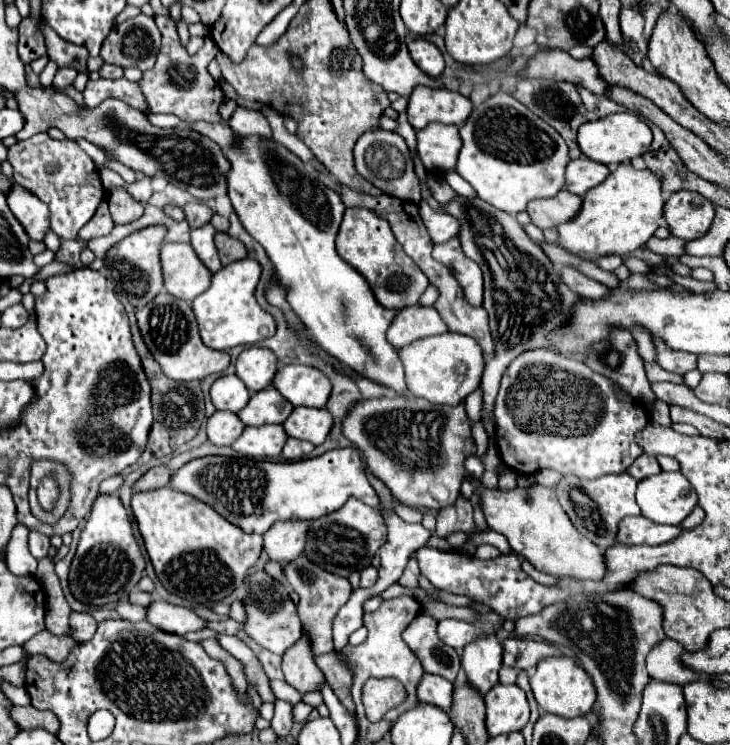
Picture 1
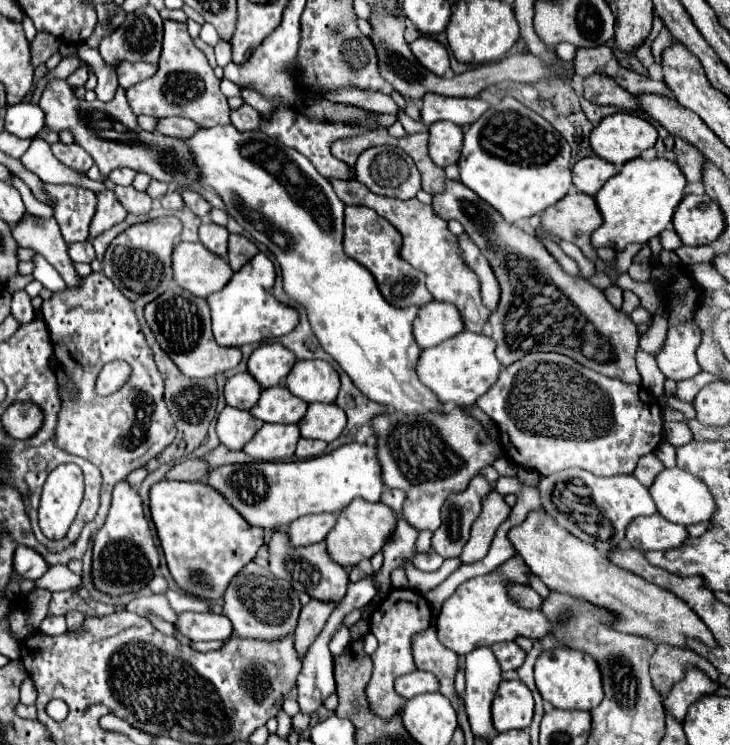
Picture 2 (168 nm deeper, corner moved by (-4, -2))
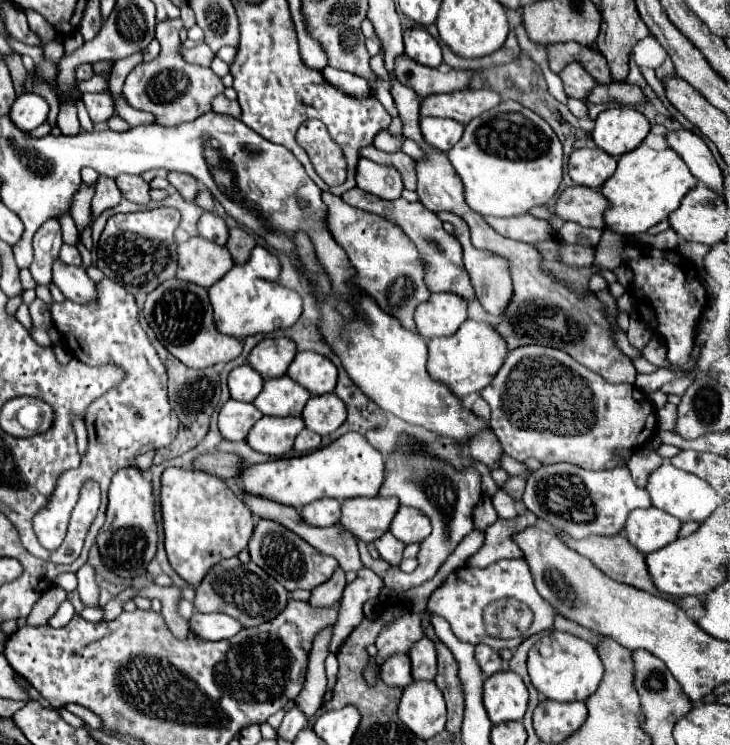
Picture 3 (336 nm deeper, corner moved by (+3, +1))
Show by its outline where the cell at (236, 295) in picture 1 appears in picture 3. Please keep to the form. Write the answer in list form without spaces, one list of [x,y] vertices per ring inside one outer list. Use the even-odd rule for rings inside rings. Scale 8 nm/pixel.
[[[258,245],[254,247],[254,251],[244,265],[234,265],[220,281],[216,281],[208,289],[210,303],[214,307],[214,321],[220,333],[246,339],[256,333],[272,333],[276,329],[288,329],[298,321],[302,313],[302,297],[296,291],[274,283],[278,281],[280,269],[282,267],[278,257]]]

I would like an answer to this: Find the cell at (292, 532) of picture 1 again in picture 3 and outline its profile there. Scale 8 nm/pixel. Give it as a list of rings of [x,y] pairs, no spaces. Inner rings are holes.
[[[320,499],[312,501],[302,509],[302,517],[308,525],[314,527],[330,527],[340,521],[340,505],[342,501],[338,499]]]

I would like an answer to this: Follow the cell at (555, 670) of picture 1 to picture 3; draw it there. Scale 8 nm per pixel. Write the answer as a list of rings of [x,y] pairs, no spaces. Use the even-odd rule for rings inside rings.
[[[552,631],[550,635],[544,635],[540,641],[536,641],[528,653],[528,675],[532,679],[532,685],[538,689],[540,697],[554,699],[554,701],[586,701],[600,685],[602,681],[602,661],[596,653],[596,649],[572,635],[562,631]]]

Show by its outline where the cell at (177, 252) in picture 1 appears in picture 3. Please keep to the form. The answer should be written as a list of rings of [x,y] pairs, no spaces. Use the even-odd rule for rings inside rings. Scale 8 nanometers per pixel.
[[[182,213],[178,228],[174,233],[178,252],[178,273],[176,277],[188,283],[196,283],[202,287],[214,285],[220,277],[224,277],[234,261],[226,247],[216,245],[200,235],[190,235],[182,229]]]

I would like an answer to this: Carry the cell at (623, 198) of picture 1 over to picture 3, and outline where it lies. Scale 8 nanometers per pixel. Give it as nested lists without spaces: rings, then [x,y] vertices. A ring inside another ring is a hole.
[[[640,145],[618,159],[618,169],[612,179],[602,185],[602,193],[610,201],[610,209],[604,213],[606,227],[620,235],[644,233],[652,225],[666,219],[674,209],[678,209],[682,197],[696,187],[696,177],[684,165],[682,157],[672,151],[654,151],[648,145]]]

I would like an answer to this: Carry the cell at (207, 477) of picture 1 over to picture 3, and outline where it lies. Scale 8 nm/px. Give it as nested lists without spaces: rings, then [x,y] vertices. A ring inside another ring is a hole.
[[[344,433],[342,437],[318,451],[300,457],[274,459],[268,463],[252,465],[240,475],[240,481],[244,491],[268,497],[294,509],[302,509],[304,505],[324,497],[372,497],[378,495],[378,489],[384,481],[384,455],[374,449],[364,435]]]

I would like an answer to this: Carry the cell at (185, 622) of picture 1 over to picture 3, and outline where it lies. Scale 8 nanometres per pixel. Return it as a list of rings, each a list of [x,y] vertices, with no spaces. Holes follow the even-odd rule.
[[[194,613],[190,619],[190,625],[200,637],[204,637],[208,641],[230,639],[242,629],[240,621],[236,621],[224,613],[206,613],[206,615]]]

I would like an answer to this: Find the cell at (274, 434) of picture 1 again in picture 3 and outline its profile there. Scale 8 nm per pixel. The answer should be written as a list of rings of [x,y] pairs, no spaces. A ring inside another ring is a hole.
[[[262,417],[248,435],[248,445],[260,453],[280,457],[294,445],[296,435],[304,429],[302,417]]]

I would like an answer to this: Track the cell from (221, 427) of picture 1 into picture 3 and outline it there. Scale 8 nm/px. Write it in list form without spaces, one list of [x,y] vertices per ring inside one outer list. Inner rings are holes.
[[[230,399],[220,409],[218,427],[220,427],[220,433],[224,435],[224,439],[242,441],[248,437],[248,431],[254,427],[254,423],[258,419],[262,419],[262,413],[252,403]]]

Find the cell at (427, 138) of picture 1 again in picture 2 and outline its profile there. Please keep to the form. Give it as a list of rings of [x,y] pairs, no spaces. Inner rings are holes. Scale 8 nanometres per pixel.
[[[435,122],[429,126],[429,156],[431,160],[445,168],[459,162],[463,142],[463,128],[453,122]]]

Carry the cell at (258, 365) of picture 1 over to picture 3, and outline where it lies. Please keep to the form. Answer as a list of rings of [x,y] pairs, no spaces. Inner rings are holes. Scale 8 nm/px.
[[[266,337],[262,339],[250,353],[248,363],[264,377],[280,377],[286,375],[288,365],[296,357],[296,343],[288,337]]]

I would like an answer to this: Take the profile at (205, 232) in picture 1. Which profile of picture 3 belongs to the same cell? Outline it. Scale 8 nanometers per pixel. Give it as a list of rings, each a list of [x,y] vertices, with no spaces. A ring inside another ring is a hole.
[[[206,211],[198,221],[198,235],[206,237],[210,241],[216,241],[218,245],[226,245],[226,241],[228,241],[226,221],[222,217],[218,217],[216,213]]]

